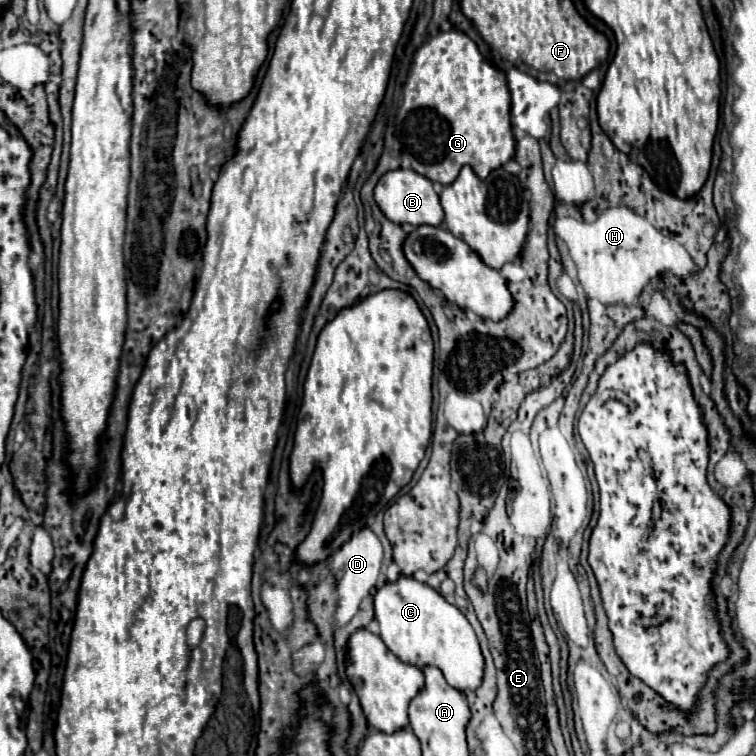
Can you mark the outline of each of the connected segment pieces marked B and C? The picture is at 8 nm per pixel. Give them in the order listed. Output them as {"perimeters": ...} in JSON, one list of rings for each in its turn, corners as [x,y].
{"perimeters":[[[[390,170],[386,172],[376,188],[374,188],[374,200],[380,206],[380,210],[384,212],[384,216],[396,224],[412,224],[412,226],[422,226],[422,224],[430,224],[430,226],[438,226],[444,220],[444,212],[438,200],[438,194],[432,188],[432,182],[428,178],[424,178],[422,174],[414,172],[414,170]]],[[[400,576],[394,582],[386,582],[376,592],[374,610],[376,610],[376,620],[380,624],[380,638],[384,640],[388,650],[394,652],[400,660],[414,664],[418,668],[424,668],[426,664],[440,668],[446,682],[460,692],[476,690],[480,686],[482,674],[484,674],[484,658],[480,654],[478,638],[476,638],[470,622],[466,620],[466,616],[460,614],[460,610],[456,610],[456,606],[452,606],[440,592],[436,592],[434,588],[430,588],[424,582],[418,582],[412,576]]]]}

